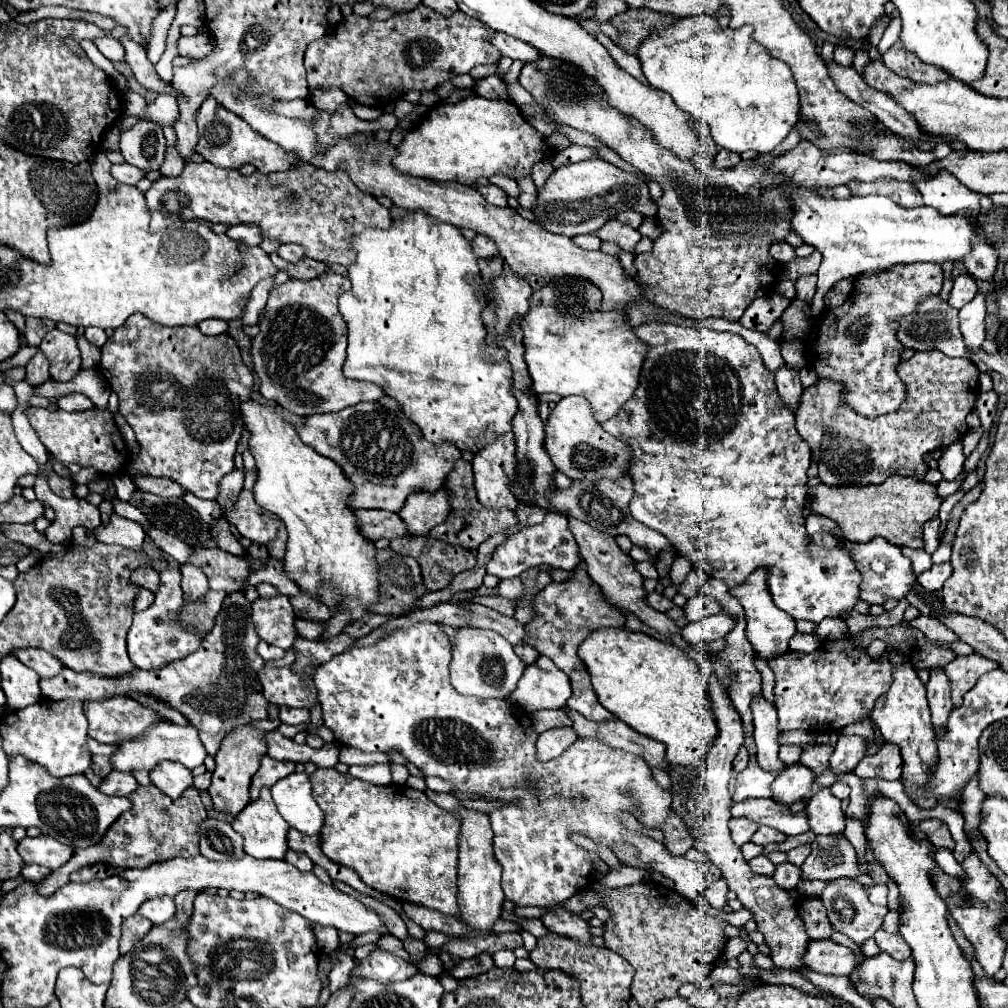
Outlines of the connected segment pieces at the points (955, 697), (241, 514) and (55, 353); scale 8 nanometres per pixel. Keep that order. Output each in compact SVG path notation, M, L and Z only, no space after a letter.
M981 654L971 656L957 656L951 664L947 664L943 670L951 682L951 700L953 706L959 708L963 704L963 694L969 692L969 688L979 680L981 674L995 670L999 664L993 660L987 660Z
M243 490L239 494L237 504L227 514L229 514L229 520L237 526L239 534L249 538L251 542L267 544L277 536L279 520L267 518L261 514L261 508L255 504L251 490Z
M55 328L43 338L39 350L49 360L51 380L71 380L81 370L79 348L71 334L59 332Z

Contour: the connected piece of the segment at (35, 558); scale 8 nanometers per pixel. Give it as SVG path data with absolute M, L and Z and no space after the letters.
M30 548L30 553L16 564L18 571L23 573L36 565L40 559L39 555L41 555L39 551L35 550L34 548Z

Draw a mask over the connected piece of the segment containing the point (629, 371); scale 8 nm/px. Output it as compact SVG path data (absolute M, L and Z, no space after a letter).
M555 280L533 292L529 312L519 318L519 326L523 330L523 358L533 378L533 392L555 392L559 396L579 394L587 398L593 408L593 418L601 424L615 416L615 412L633 396L639 384L639 372L647 346L641 340L635 340L633 328L625 324L623 308L615 312L599 312L599 302L601 294L597 292L597 288L593 288L593 284L587 284L587 280Z

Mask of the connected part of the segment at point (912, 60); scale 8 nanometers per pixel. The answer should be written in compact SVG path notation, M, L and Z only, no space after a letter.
M897 40L883 54L883 64L891 72L895 72L897 76L909 78L917 84L937 84L937 82L945 82L949 78L949 74L943 72L941 68L925 64L923 60L919 60L919 56L915 56L915 52L907 50L901 40Z

